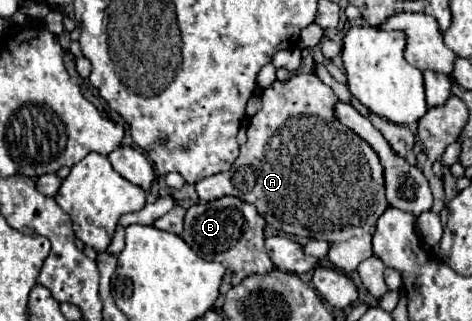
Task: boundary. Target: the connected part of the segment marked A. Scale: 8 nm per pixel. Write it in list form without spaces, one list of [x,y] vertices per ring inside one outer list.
[[[293,73],[287,81],[275,81],[261,93],[261,109],[249,119],[247,143],[241,145],[241,153],[233,167],[225,173],[201,179],[195,183],[201,203],[233,195],[257,207],[265,221],[293,237],[311,237],[331,241],[329,263],[351,273],[361,261],[373,255],[371,237],[377,219],[389,207],[385,199],[383,167],[375,151],[353,131],[343,127],[333,107],[339,103],[337,95],[315,73]]]

